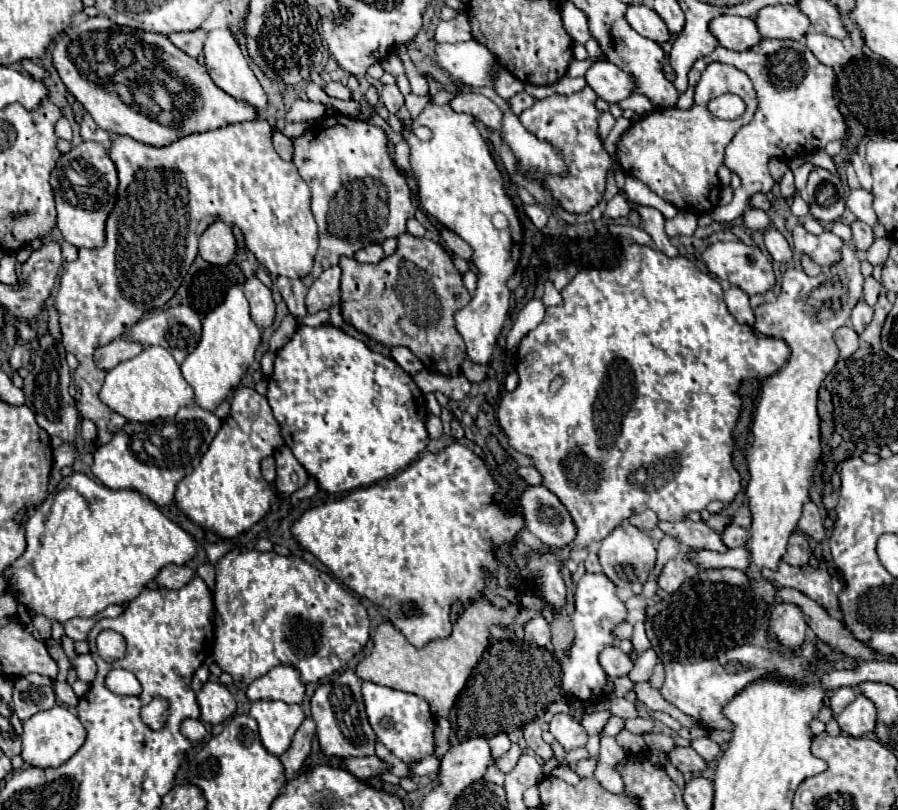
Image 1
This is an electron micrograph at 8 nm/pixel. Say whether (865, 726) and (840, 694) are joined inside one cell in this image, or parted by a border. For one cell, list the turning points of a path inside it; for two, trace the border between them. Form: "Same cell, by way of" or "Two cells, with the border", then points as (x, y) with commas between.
Two cells, with the border (835, 716), (839, 715), (848, 705), (850, 705), (850, 703), (852, 703), (852, 701), (856, 699), (858, 693)

